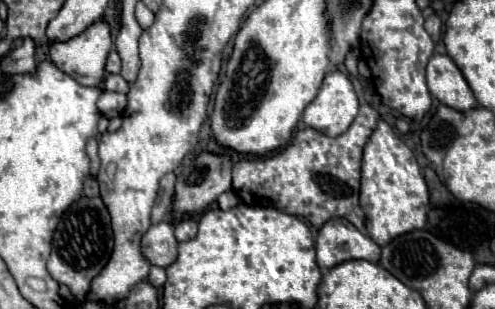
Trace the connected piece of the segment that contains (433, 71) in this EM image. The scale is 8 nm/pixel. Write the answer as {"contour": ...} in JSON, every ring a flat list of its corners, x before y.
{"contour":[[433,55,429,59,427,87,435,99,439,99,443,105,451,109,469,111,477,107,471,87,467,85,463,73,449,55]]}

